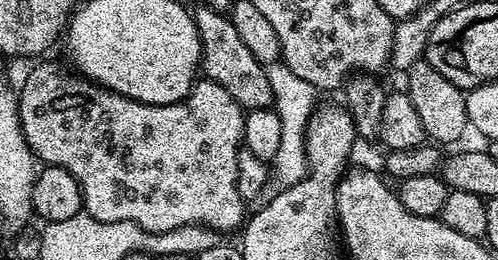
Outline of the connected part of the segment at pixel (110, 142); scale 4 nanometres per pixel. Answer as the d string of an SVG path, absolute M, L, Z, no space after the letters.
M57 64L35 65L26 74L21 88L19 87L17 113L21 115L21 129L34 157L42 165L67 170L81 184L81 203L88 216L99 222L135 222L148 232L166 232L175 230L179 226L191 226L192 224L200 224L210 230L229 228L241 215L242 217L246 215L246 201L242 200L237 189L237 156L241 153L245 139L245 112L241 105L235 102L235 98L231 98L231 94L223 90L223 86L219 86L214 80L201 78L177 104L144 104L138 100L121 96L118 92L110 92L100 84L94 84L92 80L86 80L76 71L66 68L60 68Z

